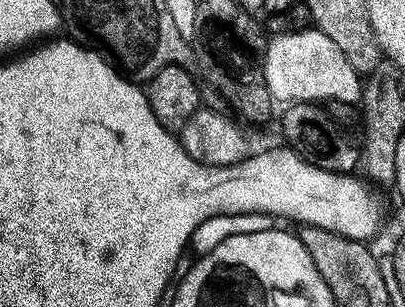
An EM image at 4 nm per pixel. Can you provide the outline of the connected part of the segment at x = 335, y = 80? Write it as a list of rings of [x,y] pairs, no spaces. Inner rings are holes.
[[[309,29],[294,30],[291,34],[278,34],[275,38],[273,35],[267,41],[264,65],[266,68],[266,83],[271,95],[277,101],[279,98],[282,104],[293,104],[295,102],[314,104],[322,100],[318,98],[335,98],[338,102],[357,103],[361,99],[364,89],[364,82],[358,71],[352,68],[352,64],[344,56],[344,52],[340,52],[340,48],[336,48],[336,44],[332,44],[332,40],[323,30]]]

